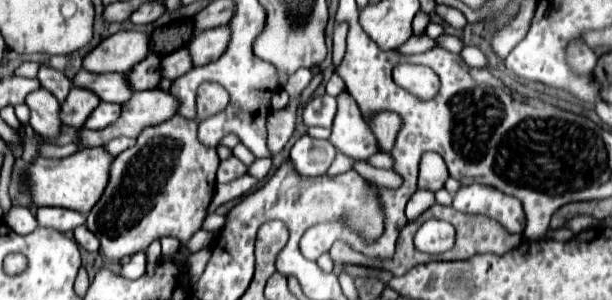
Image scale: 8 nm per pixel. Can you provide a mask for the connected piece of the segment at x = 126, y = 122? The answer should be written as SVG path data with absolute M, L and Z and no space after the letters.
M153 89L153 91L137 91L131 95L131 99L121 105L121 115L115 123L111 123L105 129L89 131L85 127L79 129L77 145L81 147L99 147L109 143L115 137L137 137L145 127L159 125L175 115L177 99L173 99L169 93Z

